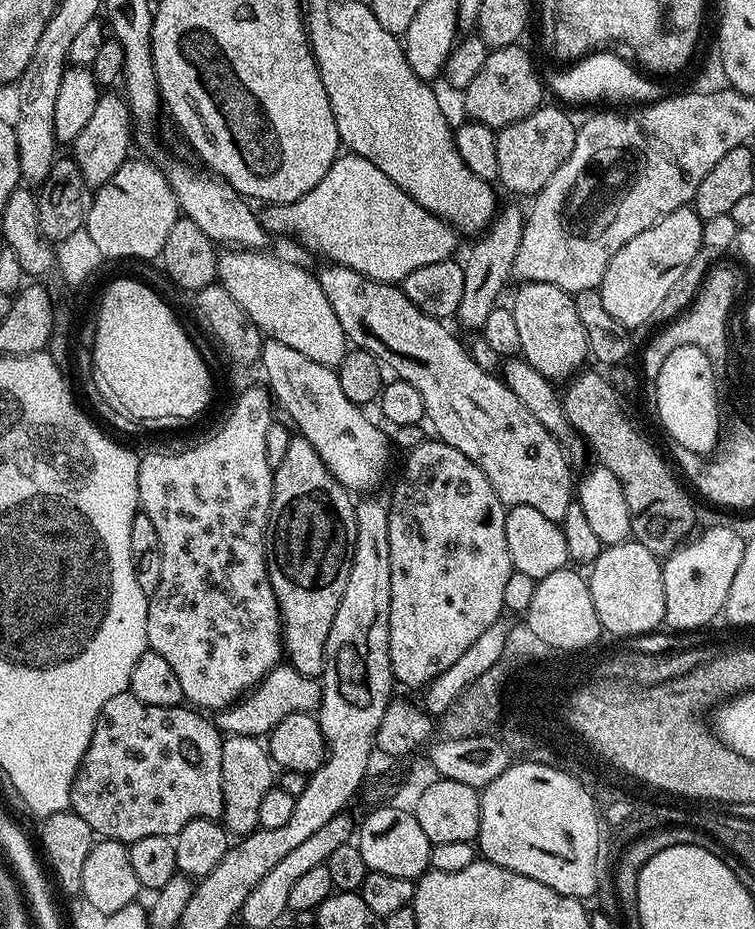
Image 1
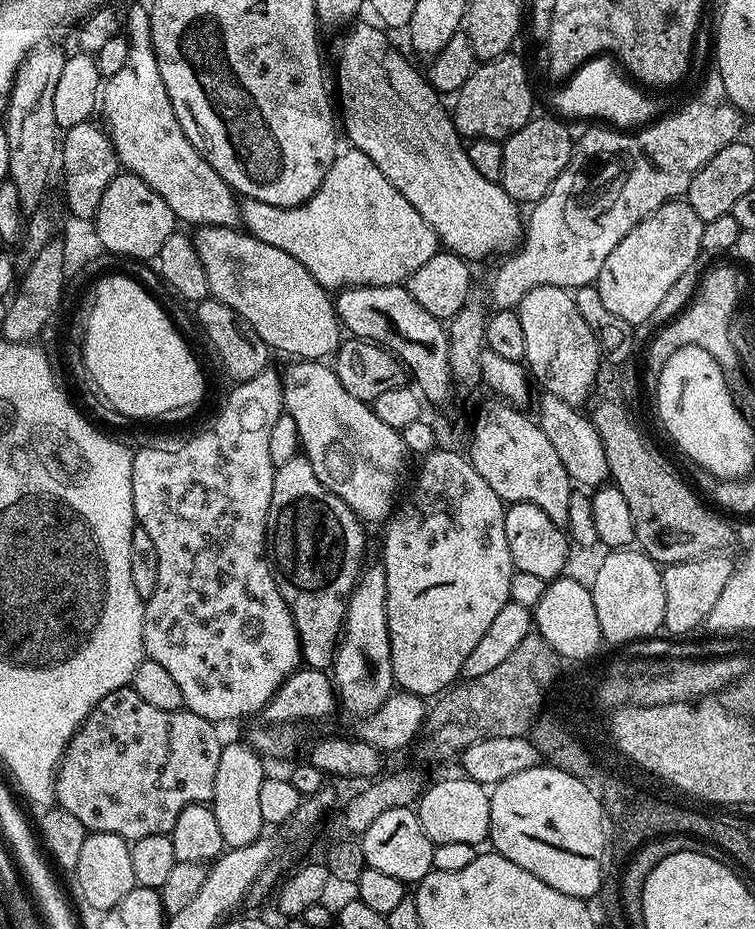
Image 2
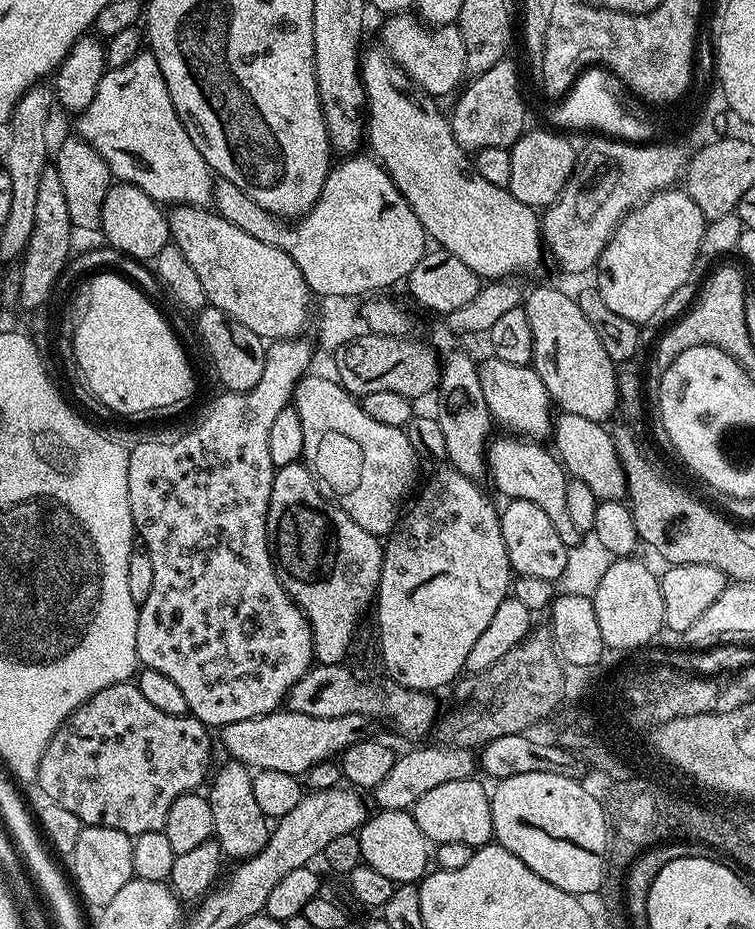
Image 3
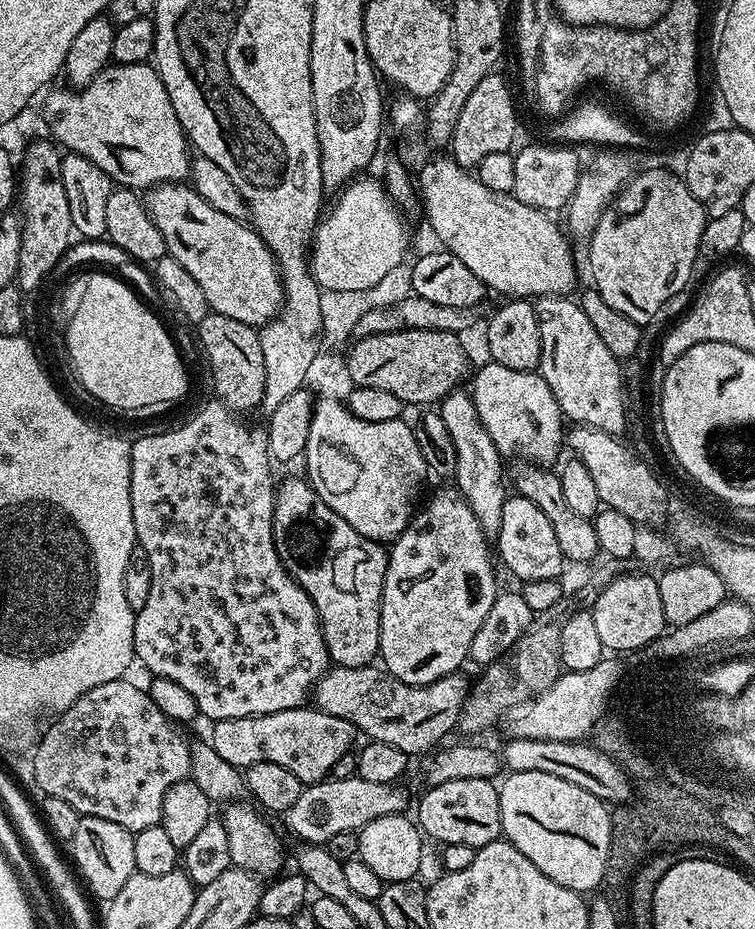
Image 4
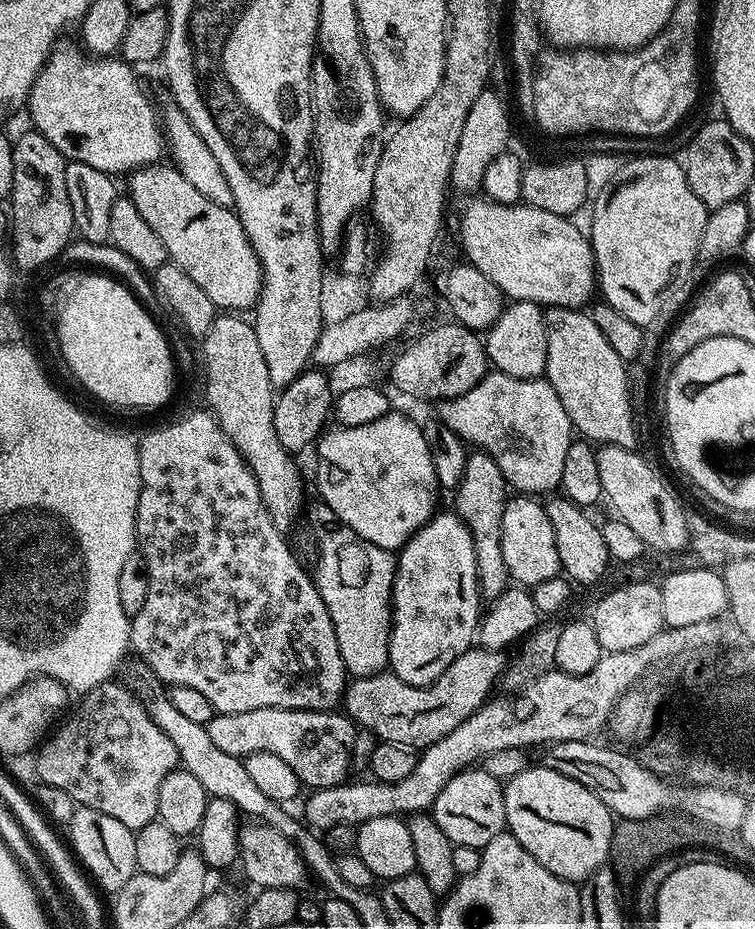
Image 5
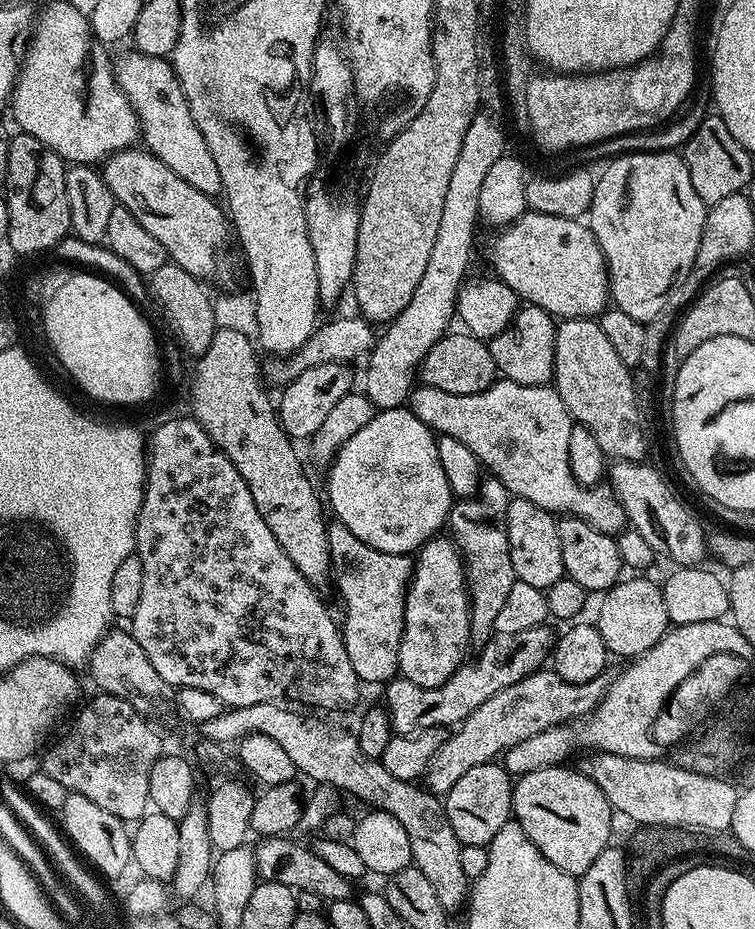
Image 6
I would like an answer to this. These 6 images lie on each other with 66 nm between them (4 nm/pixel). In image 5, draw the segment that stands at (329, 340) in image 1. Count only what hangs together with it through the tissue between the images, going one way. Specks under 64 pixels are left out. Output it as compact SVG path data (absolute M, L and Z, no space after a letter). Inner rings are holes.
M168 162L138 168L127 177L127 180L127 199L132 200L134 206L138 206L138 214L146 218L150 230L154 230L158 238L162 238L162 246L166 246L169 261L186 270L186 274L190 274L190 278L194 278L194 282L202 286L206 298L210 298L210 302L214 302L217 309L231 310L236 314L243 313L245 311L243 308L255 309L256 302L260 299L264 275L258 258L246 238L246 230L242 230L242 222L235 211L210 202L206 194L194 190L194 186L190 186L190 182L182 178L180 171Z

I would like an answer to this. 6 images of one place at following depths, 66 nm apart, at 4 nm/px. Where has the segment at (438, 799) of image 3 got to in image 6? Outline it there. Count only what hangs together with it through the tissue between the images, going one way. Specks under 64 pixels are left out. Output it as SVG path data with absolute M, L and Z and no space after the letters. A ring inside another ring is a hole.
M493 762L474 766L474 770L466 770L458 782L450 789L447 796L443 797L444 813L454 826L454 834L461 844L474 846L487 846L491 844L494 834L502 830L512 819L512 790L513 777L509 776L503 763Z

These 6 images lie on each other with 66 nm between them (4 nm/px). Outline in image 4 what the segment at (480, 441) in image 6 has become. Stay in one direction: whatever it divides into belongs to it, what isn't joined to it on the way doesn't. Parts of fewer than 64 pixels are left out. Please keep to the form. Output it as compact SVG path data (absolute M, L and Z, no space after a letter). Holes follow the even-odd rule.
M485 362L477 372L475 369L470 380L470 391L478 418L482 418L486 434L494 438L494 446L498 446L505 461L520 459L520 462L532 466L552 466L552 463L557 463L556 416L560 407L539 371L510 370L510 366Z

